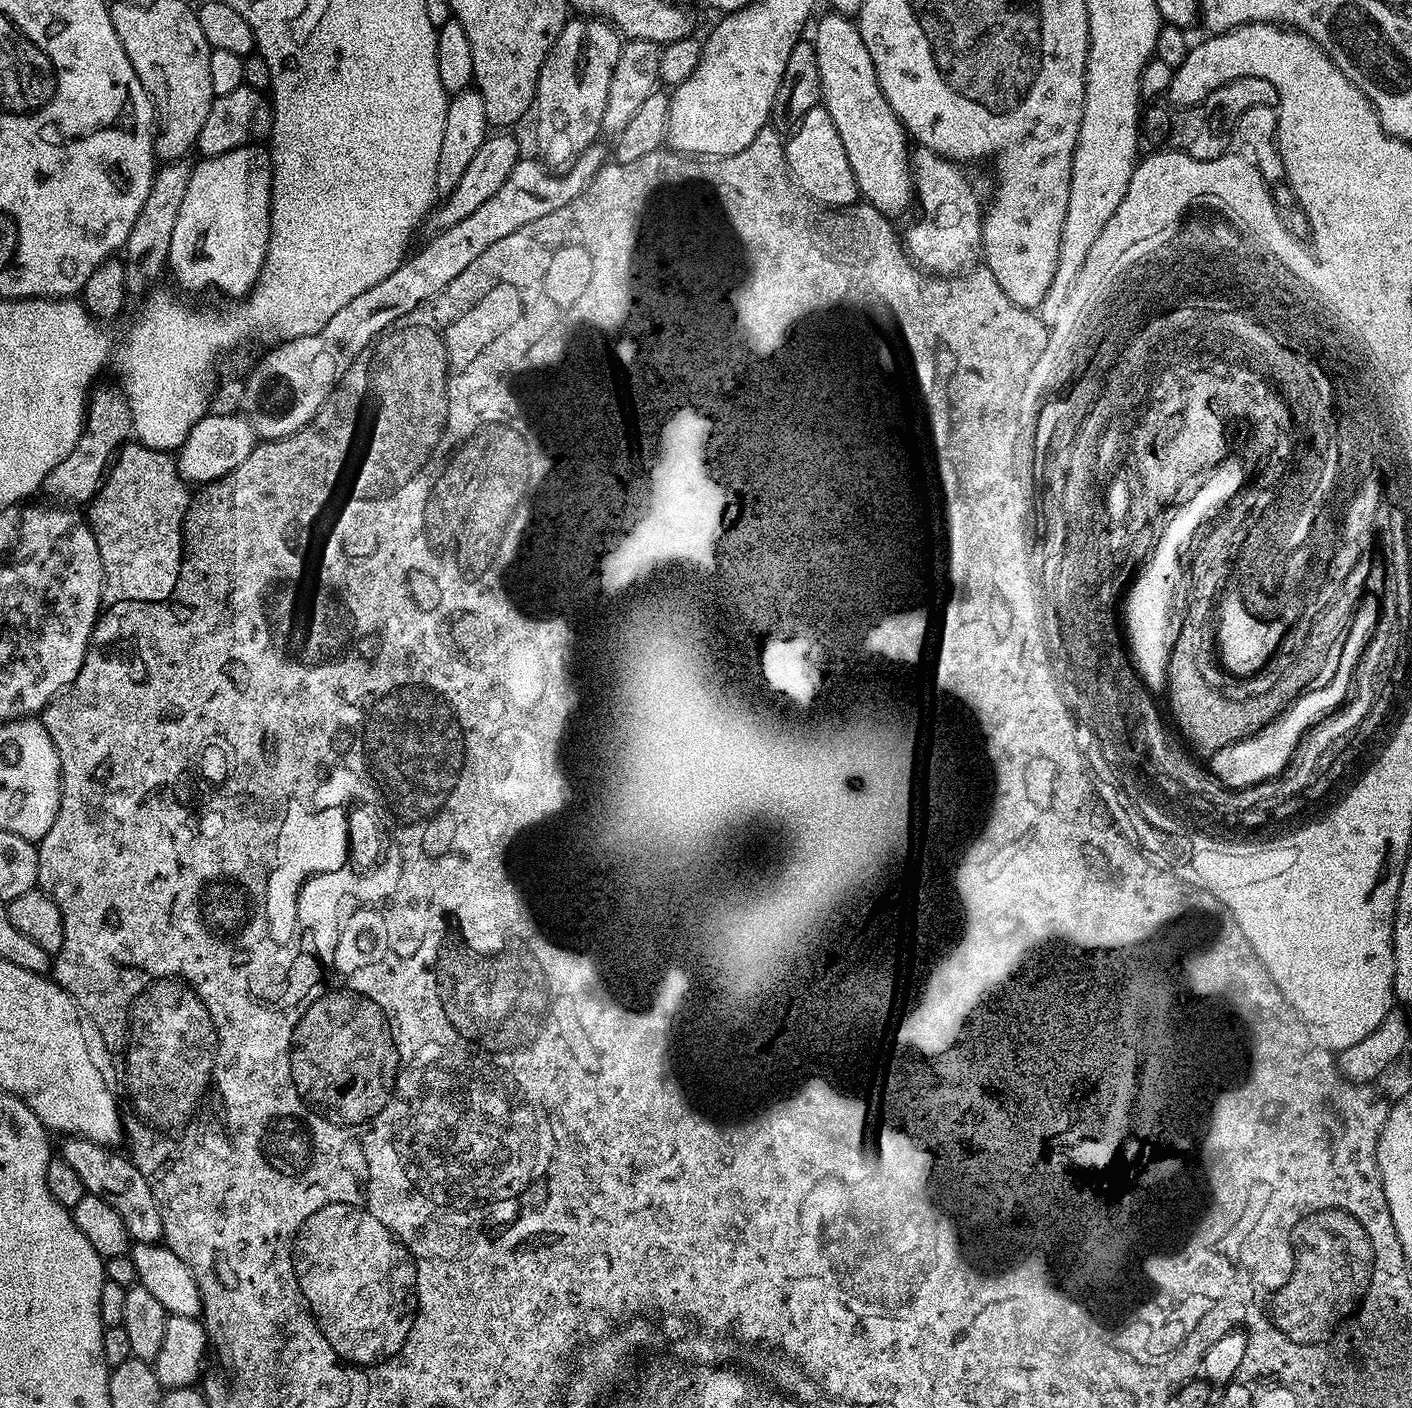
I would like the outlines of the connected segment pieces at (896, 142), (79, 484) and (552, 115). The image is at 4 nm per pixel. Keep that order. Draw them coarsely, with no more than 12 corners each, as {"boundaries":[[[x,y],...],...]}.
{"boundaries":[[[815,21],[822,106],[859,195],[914,200],[910,137],[857,21]],[[123,388],[87,393],[74,450],[44,479],[57,505],[87,505],[133,435]],[[565,22],[536,83],[536,148],[566,170],[597,143],[620,33]]]}

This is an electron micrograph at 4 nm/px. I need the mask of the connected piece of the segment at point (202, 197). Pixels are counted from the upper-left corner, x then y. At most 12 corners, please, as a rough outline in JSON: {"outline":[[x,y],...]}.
{"outline":[[264,146],[199,161],[167,271],[243,298],[266,258]]}

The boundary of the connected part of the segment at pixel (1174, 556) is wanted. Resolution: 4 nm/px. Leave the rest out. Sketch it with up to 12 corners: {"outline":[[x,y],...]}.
{"outline":[[1172,514],[1122,604],[1147,687],[1167,687],[1174,608],[1200,518]]}

